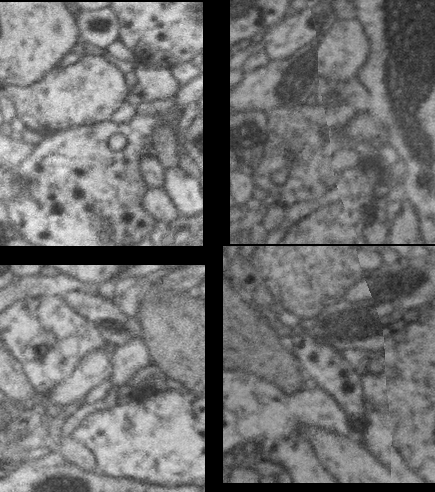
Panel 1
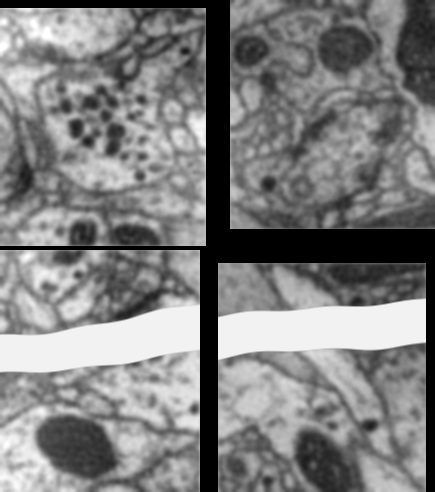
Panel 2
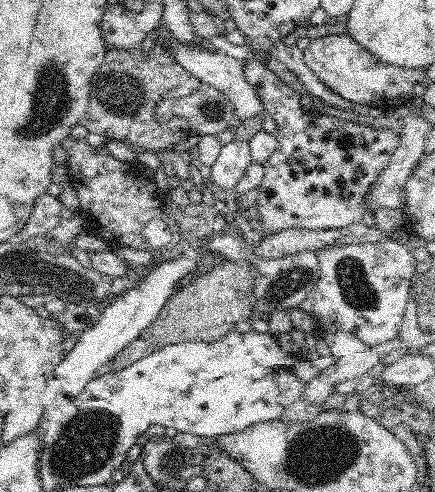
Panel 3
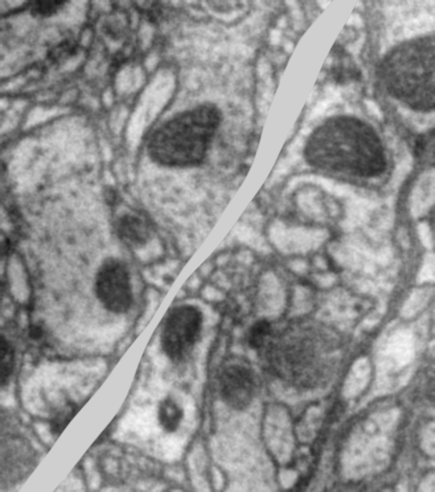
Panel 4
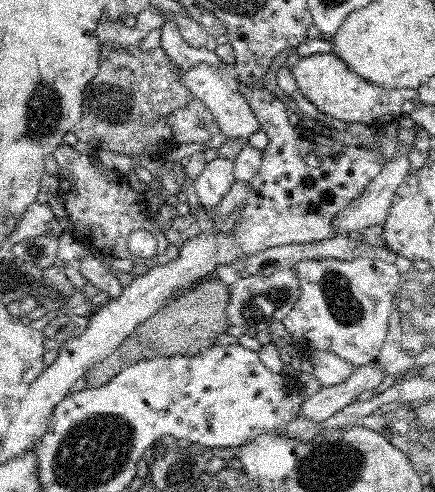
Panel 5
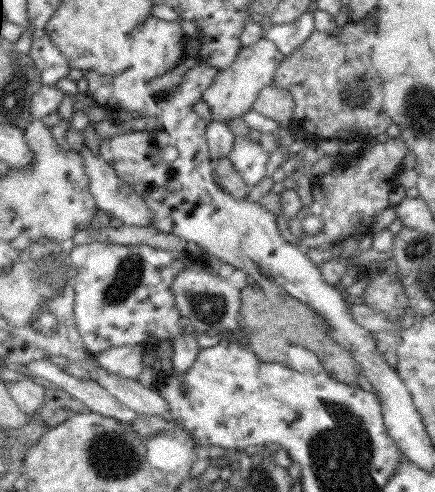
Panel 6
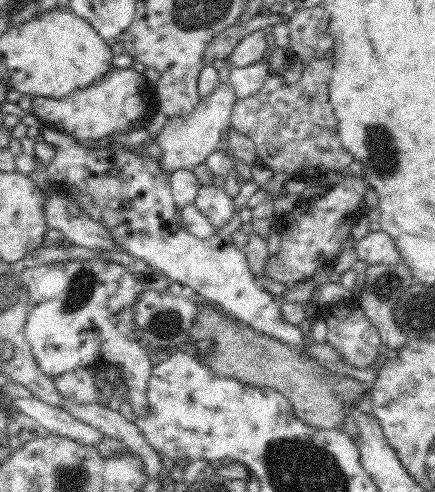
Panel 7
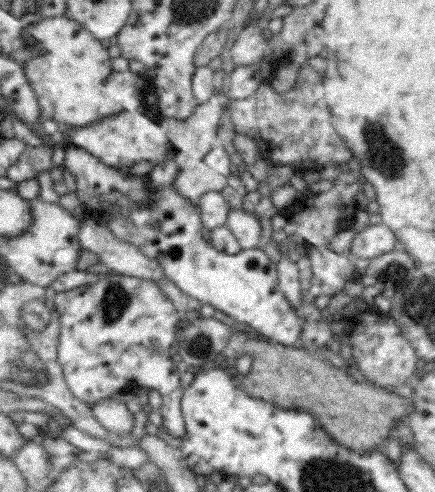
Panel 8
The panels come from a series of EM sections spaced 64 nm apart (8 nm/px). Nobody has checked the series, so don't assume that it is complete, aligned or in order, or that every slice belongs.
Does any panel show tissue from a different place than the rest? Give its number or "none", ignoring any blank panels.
4

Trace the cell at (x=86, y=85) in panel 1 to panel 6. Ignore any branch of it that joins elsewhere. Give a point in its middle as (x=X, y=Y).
(x=155, y=49)

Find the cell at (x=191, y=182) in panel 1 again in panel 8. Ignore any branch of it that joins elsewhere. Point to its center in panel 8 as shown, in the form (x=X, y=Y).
(x=245, y=226)

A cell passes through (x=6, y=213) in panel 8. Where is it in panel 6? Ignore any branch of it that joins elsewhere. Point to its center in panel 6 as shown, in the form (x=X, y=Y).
(x=7, y=142)

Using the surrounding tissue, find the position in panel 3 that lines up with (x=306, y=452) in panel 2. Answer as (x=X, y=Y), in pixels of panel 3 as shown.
(x=100, y=437)

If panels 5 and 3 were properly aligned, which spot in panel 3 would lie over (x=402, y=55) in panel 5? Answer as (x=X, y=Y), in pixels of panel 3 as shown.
(x=411, y=38)

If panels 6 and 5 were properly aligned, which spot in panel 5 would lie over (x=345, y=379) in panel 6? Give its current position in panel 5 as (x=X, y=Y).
(x=89, y=391)

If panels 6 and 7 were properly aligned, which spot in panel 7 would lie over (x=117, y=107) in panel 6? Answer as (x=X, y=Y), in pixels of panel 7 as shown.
(x=61, y=126)

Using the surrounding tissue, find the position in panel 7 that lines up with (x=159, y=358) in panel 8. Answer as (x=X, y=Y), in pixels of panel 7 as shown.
(x=127, y=338)

